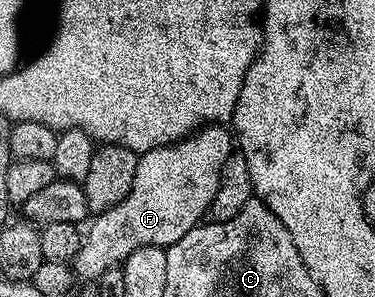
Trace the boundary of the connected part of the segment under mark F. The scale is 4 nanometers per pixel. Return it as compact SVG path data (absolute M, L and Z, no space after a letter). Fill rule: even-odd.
M207 125L176 143L141 152L132 193L89 220L90 228L85 228L78 256L72 261L75 276L82 281L97 281L104 269L125 263L136 249L165 249L180 241L184 233L207 218L218 192L222 167L235 147L235 140L225 126Z

